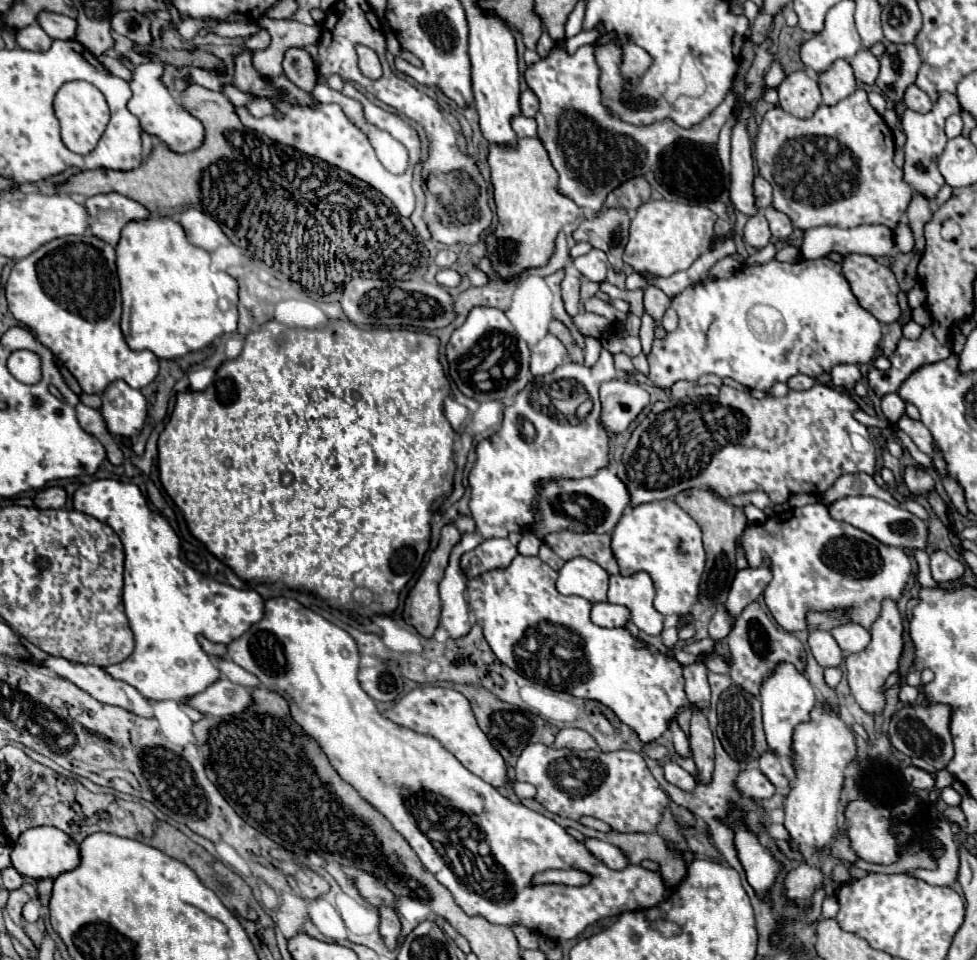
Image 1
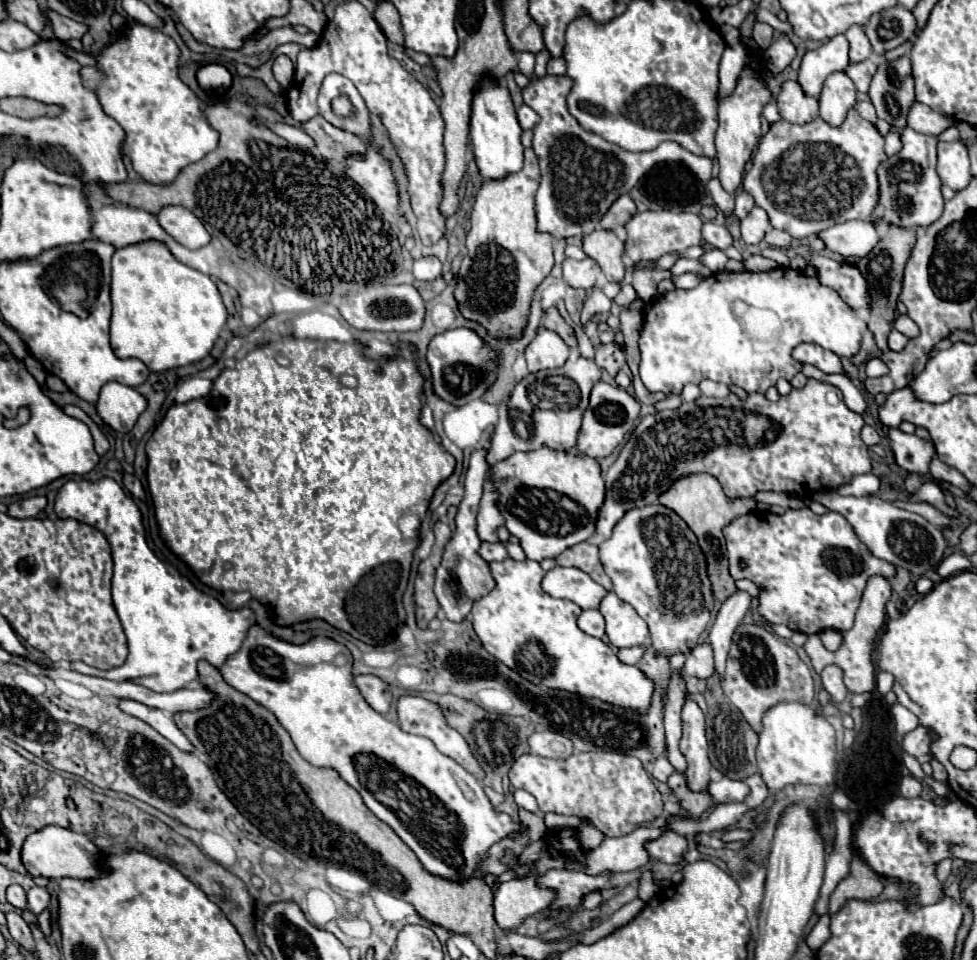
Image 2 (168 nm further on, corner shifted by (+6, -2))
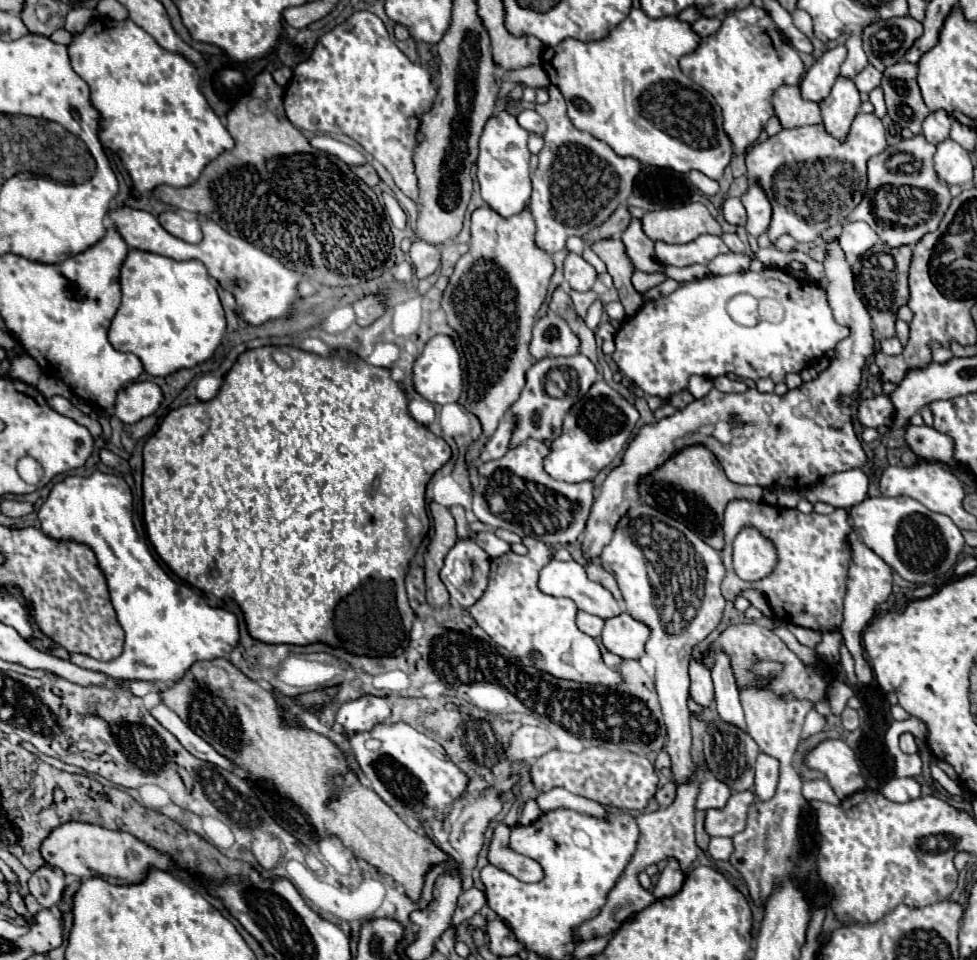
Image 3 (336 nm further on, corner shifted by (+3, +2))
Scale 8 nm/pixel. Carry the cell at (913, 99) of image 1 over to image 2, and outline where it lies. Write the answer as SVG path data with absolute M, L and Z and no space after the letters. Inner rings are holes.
M915 102L909 110L909 118L907 118L907 126L913 128L919 134L927 134L927 136L939 136L939 132L945 132L947 128L955 126L953 120L949 120L947 116L927 108L925 104Z

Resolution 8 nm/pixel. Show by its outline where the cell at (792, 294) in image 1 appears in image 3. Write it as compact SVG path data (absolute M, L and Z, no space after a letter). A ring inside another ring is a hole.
M764 268L762 272L736 272L736 274L726 274L726 276L706 276L700 280L684 282L676 292L668 294L666 298L658 300L646 300L640 312L626 320L622 328L616 332L616 352L614 360L624 376L634 380L646 396L670 396L688 386L690 376L698 374L704 378L716 378L722 374L736 374L740 378L750 378L758 382L760 378L770 378L774 382L782 382L786 374L790 372L800 372L806 368L814 358L828 354L830 350L836 348L836 344L848 336L848 328L840 326L834 316L832 308L826 298L826 290L814 282L808 280L796 280L788 272L780 268ZM736 294L750 294L758 300L776 300L778 306L770 306L770 314L762 314L760 324L748 328L736 324L728 314L726 314L726 304L732 296Z

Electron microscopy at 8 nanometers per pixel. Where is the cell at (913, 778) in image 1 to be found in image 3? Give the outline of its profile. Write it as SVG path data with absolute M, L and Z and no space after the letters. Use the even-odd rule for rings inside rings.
M894 778L886 782L882 794L894 802L908 802L920 796L920 784L914 778Z

